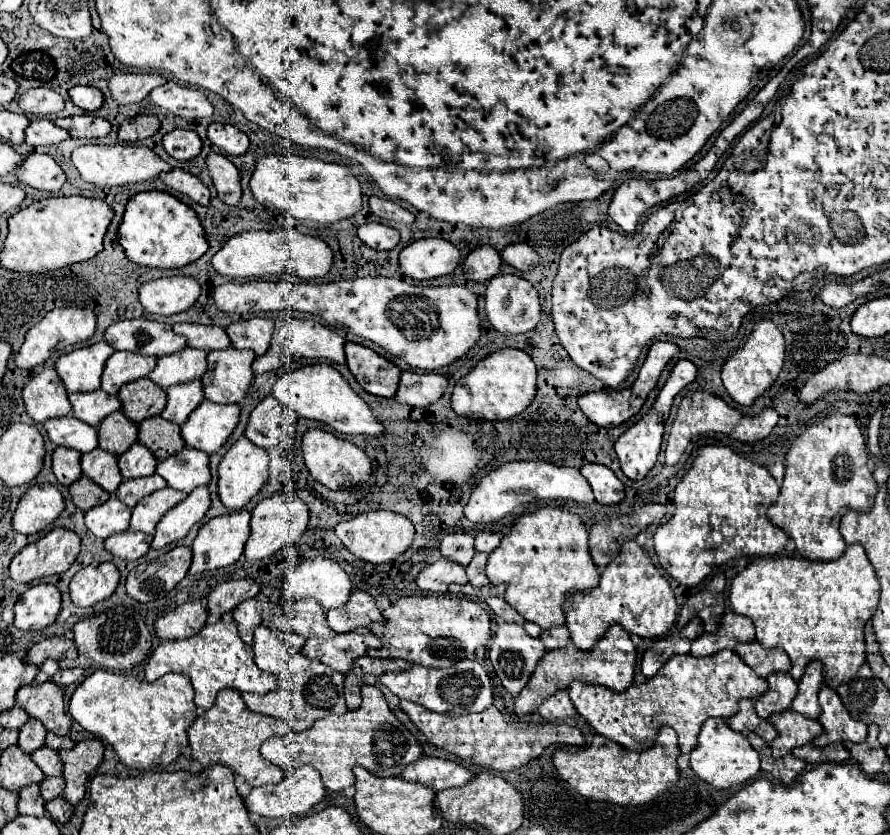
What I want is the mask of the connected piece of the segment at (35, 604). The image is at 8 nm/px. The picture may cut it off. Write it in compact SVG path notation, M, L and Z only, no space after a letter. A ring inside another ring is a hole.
M38 584L28 588L14 606L14 626L20 630L44 630L50 626L62 604L62 594L54 584Z

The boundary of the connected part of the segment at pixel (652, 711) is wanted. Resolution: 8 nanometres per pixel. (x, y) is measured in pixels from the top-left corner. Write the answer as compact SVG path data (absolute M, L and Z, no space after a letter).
M722 650L708 658L674 656L652 680L640 686L630 686L626 692L612 692L608 688L590 686L584 682L570 684L570 700L580 716L602 736L618 742L628 750L644 750L656 744L662 726L676 730L682 754L692 752L698 732L708 718L730 718L738 712L738 700L758 698L768 690L768 682L756 676L740 656L732 650Z

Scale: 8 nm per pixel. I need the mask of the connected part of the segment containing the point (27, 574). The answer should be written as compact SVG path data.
M54 528L44 538L22 548L10 562L10 578L32 582L66 572L80 552L80 536L68 528Z

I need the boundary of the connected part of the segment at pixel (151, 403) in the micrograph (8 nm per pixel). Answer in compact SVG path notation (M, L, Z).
M140 378L124 384L118 392L118 398L122 400L122 410L126 412L126 416L136 424L162 414L162 410L166 408L166 392L150 378Z

